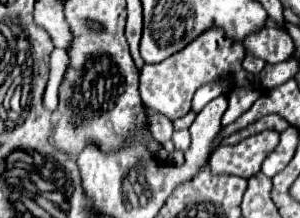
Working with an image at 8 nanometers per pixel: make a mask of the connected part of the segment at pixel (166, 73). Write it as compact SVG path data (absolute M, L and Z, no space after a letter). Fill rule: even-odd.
M211 28L211 32L203 32L203 36L195 38L183 52L169 56L159 64L145 64L141 68L141 100L153 108L155 112L167 116L169 120L181 118L189 112L191 98L197 88L215 80L229 80L231 86L249 86L253 76L243 70L241 62L245 58L241 44L231 44L223 32Z

